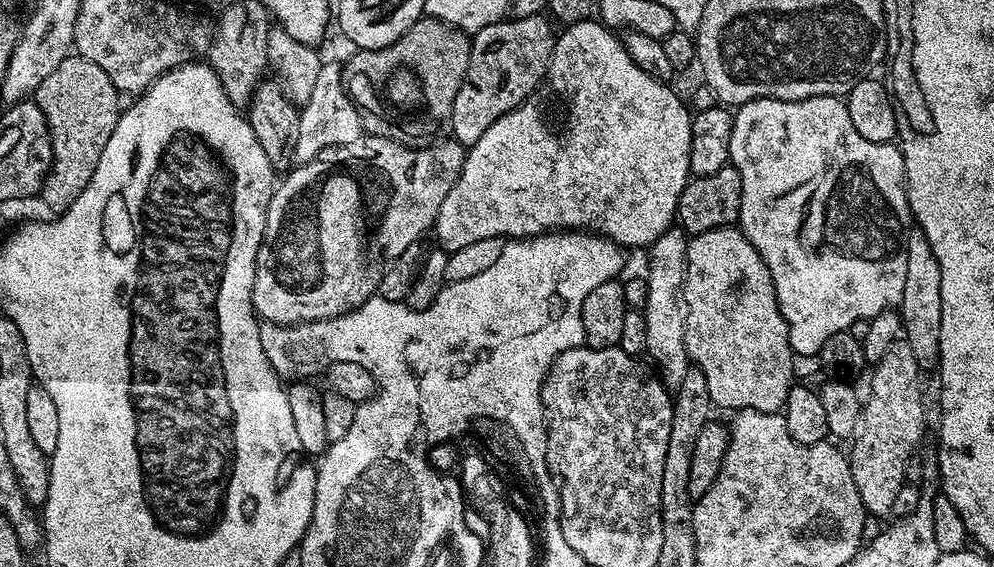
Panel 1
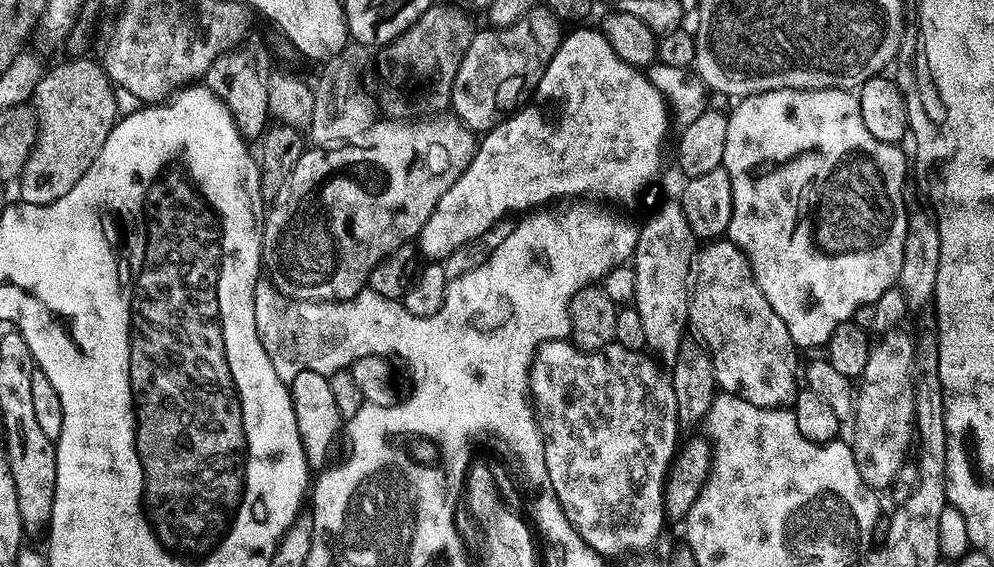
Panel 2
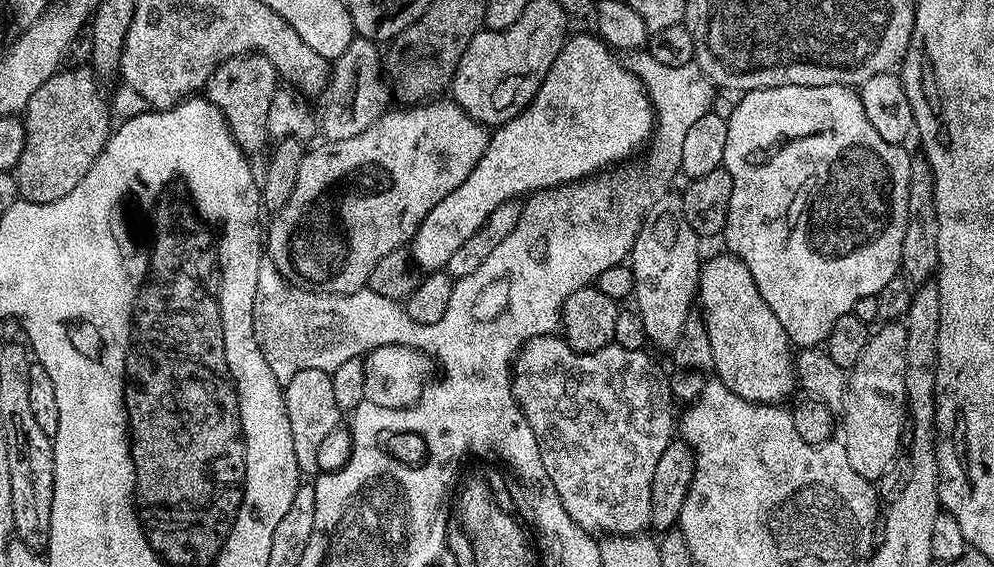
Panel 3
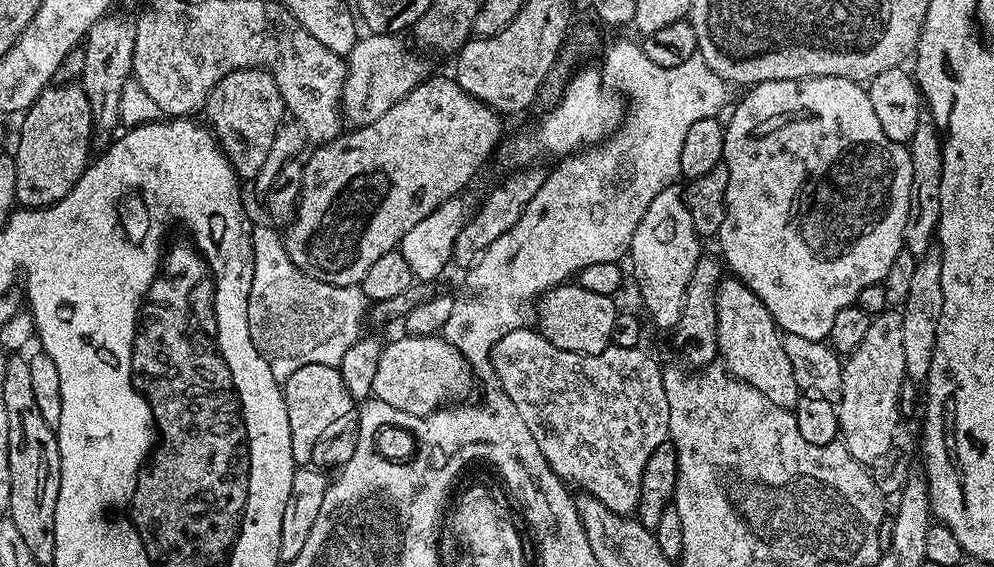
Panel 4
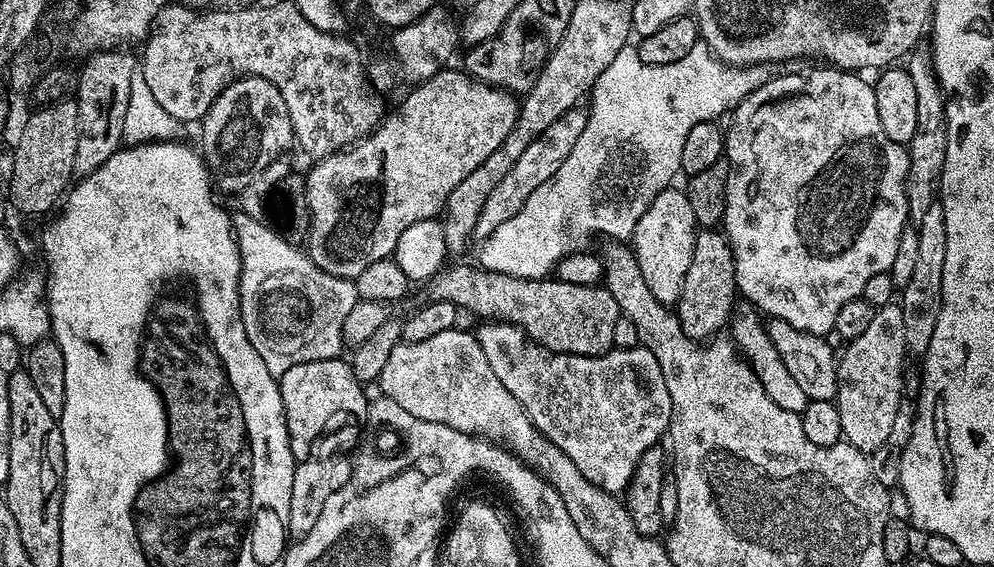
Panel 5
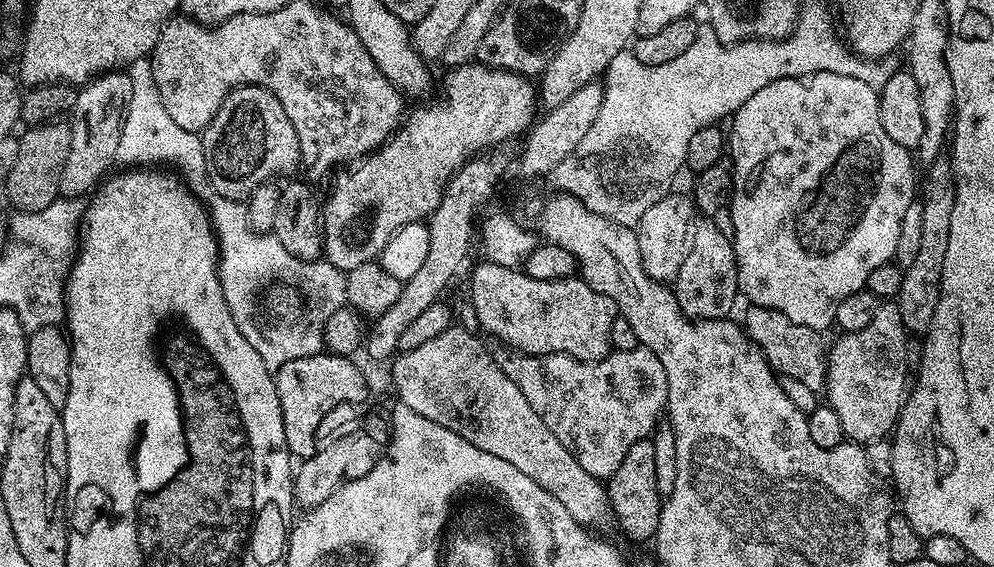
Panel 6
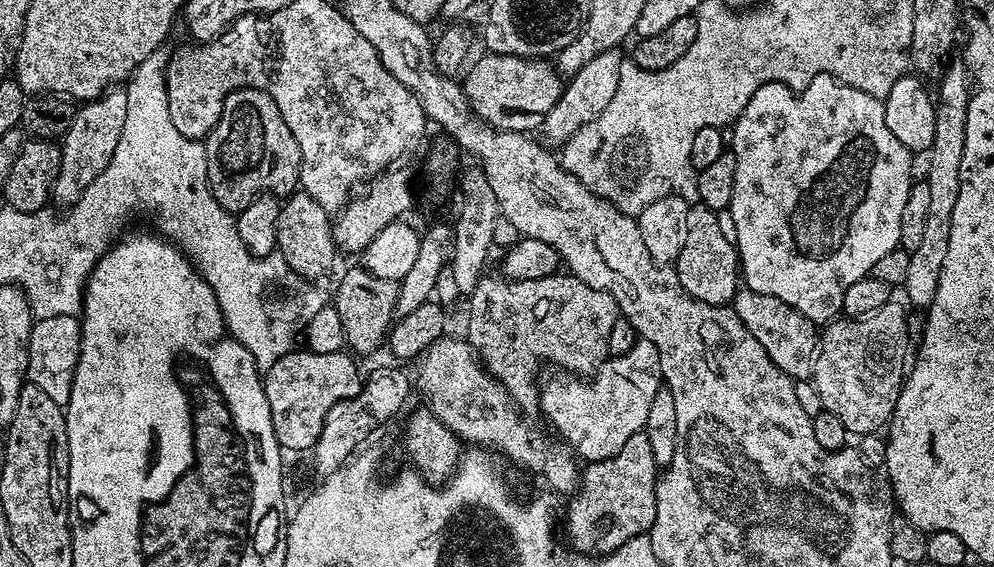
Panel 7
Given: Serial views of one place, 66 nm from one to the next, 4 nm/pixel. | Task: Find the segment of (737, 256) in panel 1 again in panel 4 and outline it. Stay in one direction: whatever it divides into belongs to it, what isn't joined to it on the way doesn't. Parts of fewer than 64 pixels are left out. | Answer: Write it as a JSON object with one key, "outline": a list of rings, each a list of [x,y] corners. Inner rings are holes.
{"outline":[[[735,278],[721,279],[720,289],[716,295],[718,306],[718,334],[716,347],[723,367],[727,368],[737,380],[754,386],[774,406],[795,409],[801,396],[798,382],[794,382],[794,369],[790,367],[790,357],[786,354],[784,337],[776,327],[774,318],[766,306],[750,290],[750,286]],[[724,359],[724,360],[723,360]]]}

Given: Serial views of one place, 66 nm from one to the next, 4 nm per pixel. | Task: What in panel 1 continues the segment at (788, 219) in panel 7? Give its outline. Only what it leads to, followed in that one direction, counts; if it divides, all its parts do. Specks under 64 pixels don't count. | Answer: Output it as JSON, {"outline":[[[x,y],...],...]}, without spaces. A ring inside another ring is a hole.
{"outline":[[[767,96],[739,105],[733,115],[733,134],[730,136],[729,161],[742,178],[742,210],[738,227],[770,270],[778,306],[788,323],[788,337],[797,357],[815,357],[826,346],[826,338],[846,332],[859,320],[873,320],[878,314],[895,309],[906,286],[906,248],[910,230],[914,227],[912,211],[908,208],[908,189],[904,179],[904,154],[895,143],[879,144],[862,138],[850,122],[850,110],[839,96],[815,96],[805,100],[775,100]]]}

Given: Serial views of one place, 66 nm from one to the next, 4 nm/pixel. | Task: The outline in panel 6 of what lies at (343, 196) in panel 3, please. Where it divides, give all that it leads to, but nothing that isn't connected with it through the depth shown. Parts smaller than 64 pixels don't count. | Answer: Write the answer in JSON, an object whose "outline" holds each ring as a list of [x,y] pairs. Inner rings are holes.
{"outline":[[[469,62],[453,67],[452,72],[444,80],[444,100],[436,100],[433,104],[424,104],[421,108],[416,108],[405,115],[399,129],[392,137],[375,152],[369,152],[355,165],[356,172],[344,172],[332,184],[332,189],[328,192],[328,197],[322,200],[322,223],[324,226],[324,250],[323,259],[332,263],[336,268],[341,268],[343,272],[348,271],[354,266],[362,266],[366,262],[376,260],[380,253],[383,252],[386,242],[390,242],[390,238],[402,226],[407,224],[418,224],[427,221],[432,215],[433,210],[438,206],[438,202],[444,193],[444,187],[448,185],[453,174],[469,160],[477,154],[483,153],[485,150],[491,149],[493,146],[503,145],[511,136],[517,138],[523,137],[528,129],[532,127],[537,119],[538,111],[538,88],[529,77],[520,76],[517,72],[507,72],[506,70],[498,70],[497,68],[487,68],[485,64],[479,62]]]}

